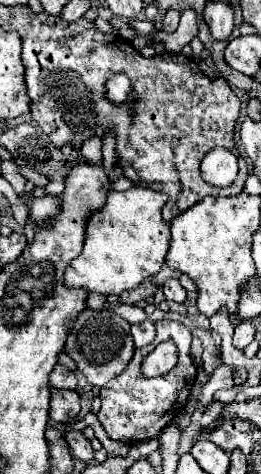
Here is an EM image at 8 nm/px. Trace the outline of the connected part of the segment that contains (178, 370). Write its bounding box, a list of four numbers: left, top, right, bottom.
[97,320,197,444]

